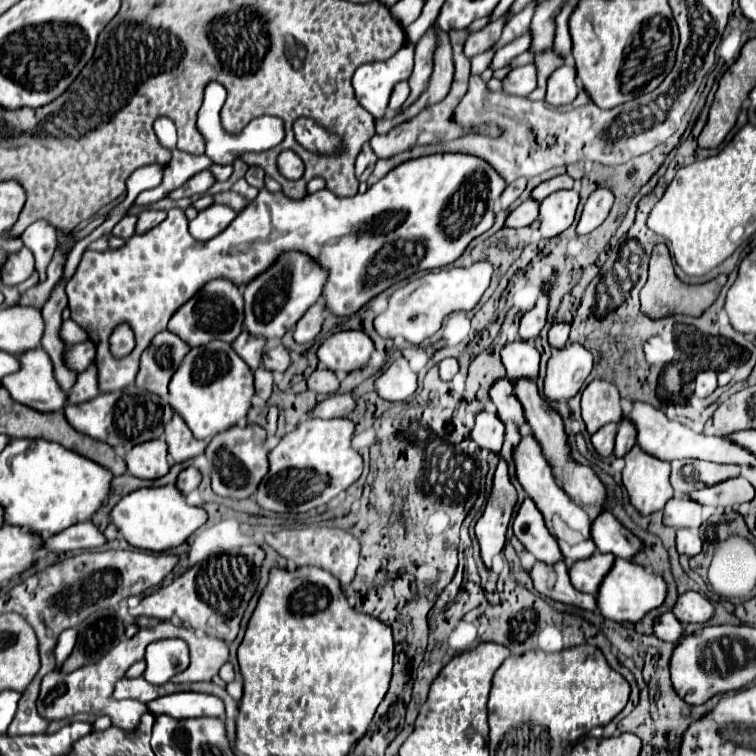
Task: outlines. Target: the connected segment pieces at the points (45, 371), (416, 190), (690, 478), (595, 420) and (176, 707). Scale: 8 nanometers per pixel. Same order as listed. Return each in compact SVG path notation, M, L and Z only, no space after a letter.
M37 346L33 350L25 350L17 358L21 368L1 378L1 386L11 394L11 398L39 412L61 410L67 402L67 394L57 386L53 366L45 350Z
M433 154L403 162L377 184L373 184L365 194L355 194L351 198L337 198L329 190L319 190L301 200L293 200L287 198L283 192L261 190L259 196L237 214L237 218L227 226L225 232L207 242L195 240L189 233L189 220L185 212L181 208L173 208L169 210L165 222L161 222L147 234L135 234L119 250L85 250L73 280L67 284L71 320L75 320L79 326L87 328L87 332L95 336L99 390L123 390L125 386L135 382L135 376L139 372L139 356L149 346L153 336L163 332L167 328L169 318L185 302L189 302L207 282L223 278L243 288L259 274L267 272L279 260L281 254L295 250L309 256L329 272L321 294L325 310L329 310L333 316L351 316L371 298L379 296L393 284L407 280L411 274L453 264L465 252L471 240L475 240L493 226L495 202L499 200L503 190L505 182L501 182L501 176L489 170L489 166L485 166L485 162L481 162L479 158L465 154Z
M673 460L671 462L671 486L675 494L687 494L705 486L719 484L727 478L739 476L737 464L715 464L705 460Z
M607 380L589 382L581 394L581 414L589 434L595 434L609 422L619 422L623 412L617 386Z
M177 692L169 694L165 698L157 698L149 702L149 712L153 716L167 714L175 720L185 720L185 718L201 718L201 716L215 716L223 718L223 702L217 696L211 694L197 694L197 692Z

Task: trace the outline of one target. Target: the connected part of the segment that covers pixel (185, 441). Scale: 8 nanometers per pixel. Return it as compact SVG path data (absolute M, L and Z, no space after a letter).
M177 414L169 422L169 426L165 426L165 442L169 446L169 456L175 464L181 464L181 462L201 456L207 446L205 440L193 438L189 428Z

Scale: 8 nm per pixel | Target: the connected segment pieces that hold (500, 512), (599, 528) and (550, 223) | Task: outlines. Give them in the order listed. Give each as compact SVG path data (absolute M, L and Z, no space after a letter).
M499 456L487 506L475 524L475 534L481 544L481 558L487 568L491 568L493 556L499 554L505 546L505 532L515 504L517 504L517 490L509 480L507 462Z
M605 512L593 520L591 536L599 552L609 552L625 560L631 560L645 548L645 544L621 522L617 522L617 518L611 512Z
M557 190L541 202L541 234L543 238L553 238L573 224L575 210L579 204L577 190Z

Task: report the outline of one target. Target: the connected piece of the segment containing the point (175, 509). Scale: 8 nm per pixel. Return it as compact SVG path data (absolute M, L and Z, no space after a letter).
M175 486L139 488L123 496L111 510L111 524L135 548L163 552L183 544L207 520L207 512L199 506L189 506Z

